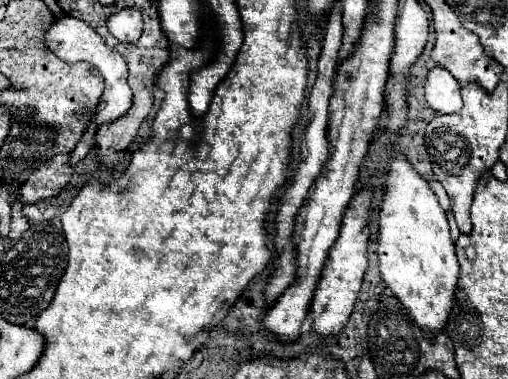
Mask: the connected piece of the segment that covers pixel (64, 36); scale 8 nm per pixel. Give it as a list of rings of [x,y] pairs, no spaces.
[[[62,16],[62,18],[56,18],[56,22],[46,30],[44,42],[50,50],[56,52],[58,58],[62,58],[66,62],[80,62],[80,60],[90,62],[104,76],[106,88],[104,88],[104,94],[102,94],[102,98],[96,106],[96,114],[94,114],[94,120],[96,120],[98,126],[102,126],[106,122],[112,122],[112,120],[116,120],[116,118],[120,118],[122,114],[128,112],[128,108],[132,106],[132,90],[126,82],[128,64],[126,64],[126,60],[120,52],[114,52],[114,48],[106,46],[102,36],[94,28],[90,28],[84,20],[78,20],[78,18],[72,18],[72,16]]]

